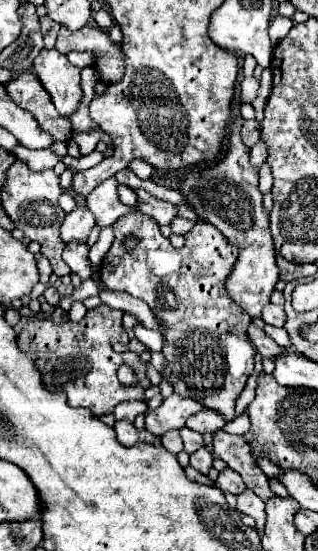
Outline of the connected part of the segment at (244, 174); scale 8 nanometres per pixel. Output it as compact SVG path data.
M238 118L230 124L228 150L220 162L198 164L184 176L182 194L194 204L196 214L216 226L240 248L234 270L226 280L226 292L238 306L242 306L242 310L246 310L248 316L260 316L278 282L278 266L268 228L268 214L262 208L262 194L258 190L258 172L250 164L250 148L240 140L242 122L244 120Z

